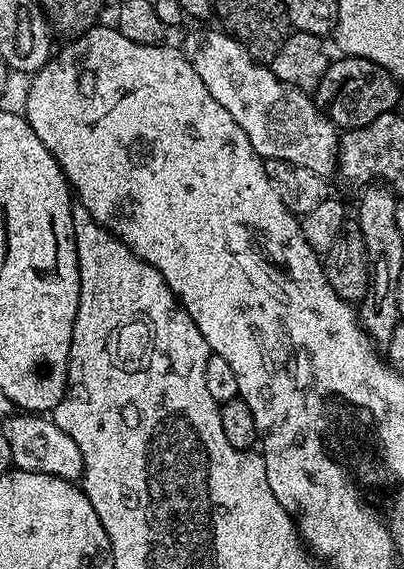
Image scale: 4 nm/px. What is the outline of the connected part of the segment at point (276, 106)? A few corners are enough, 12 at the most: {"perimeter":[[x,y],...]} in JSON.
{"perimeter":[[186,36],[185,59],[263,160],[321,177],[339,132],[306,91],[232,36]]}

